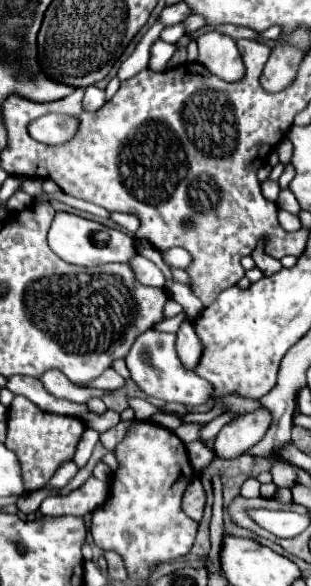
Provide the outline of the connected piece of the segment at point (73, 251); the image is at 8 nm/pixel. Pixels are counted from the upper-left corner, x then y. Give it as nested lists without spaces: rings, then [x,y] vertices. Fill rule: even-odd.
[[[63,211],[55,215],[53,225],[49,229],[49,247],[63,261],[81,267],[103,265],[103,263],[125,263],[127,259],[131,259],[133,253],[137,253],[135,239],[131,239],[127,233]]]

